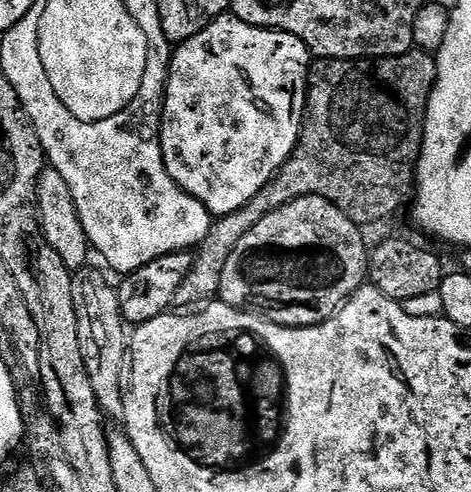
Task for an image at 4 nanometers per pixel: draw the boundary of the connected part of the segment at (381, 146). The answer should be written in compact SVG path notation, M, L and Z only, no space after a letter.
M417 47L395 57L375 57L360 61L323 57L315 60L311 64L310 79L306 83L306 114L302 117L302 130L292 155L280 166L278 174L267 185L260 187L260 191L256 191L248 203L244 203L244 207L217 218L211 224L208 235L197 246L194 266L188 279L184 279L174 305L194 307L213 298L220 287L220 275L224 275L224 263L228 263L228 255L232 255L236 243L240 243L240 239L244 239L244 235L248 235L248 231L252 231L252 227L256 227L264 215L276 211L281 205L287 205L292 199L300 199L304 195L320 195L336 203L336 207L340 207L340 211L344 211L344 215L348 215L348 219L360 227L374 225L392 216L397 209L405 207L406 200L408 205L416 189L426 112L437 78L437 60L429 52L423 52Z

